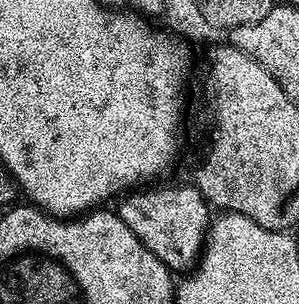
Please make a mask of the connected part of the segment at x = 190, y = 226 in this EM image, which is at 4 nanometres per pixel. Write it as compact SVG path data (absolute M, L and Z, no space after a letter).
M152 185L147 189L133 189L127 192L119 200L121 203L120 207L118 206L118 213L122 217L122 221L126 221L130 233L134 233L134 237L138 237L138 241L142 241L142 245L146 245L146 249L150 249L150 253L154 253L154 257L161 259L169 271L173 273L191 272L200 262L200 256L204 254L204 240L208 238L210 226L210 218L208 219L210 205L204 200L202 193L195 185L188 185L188 187L156 186L160 185Z

